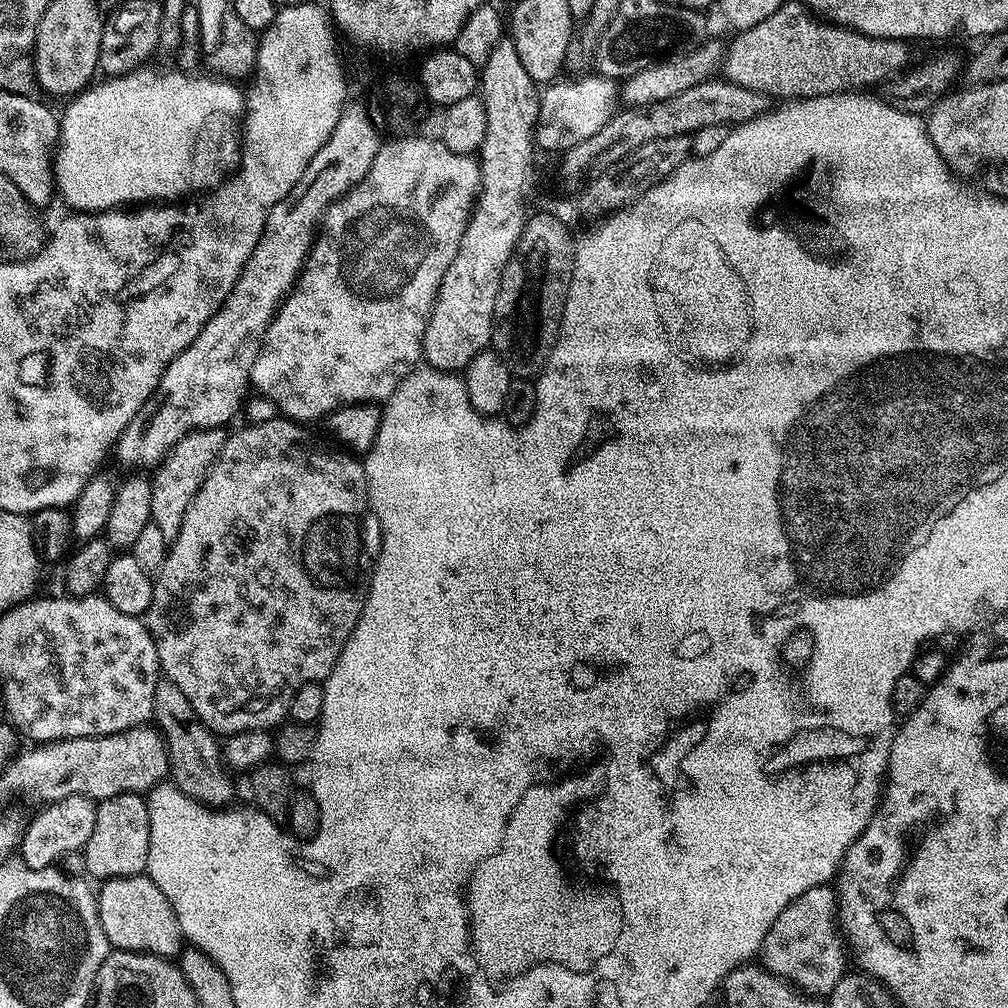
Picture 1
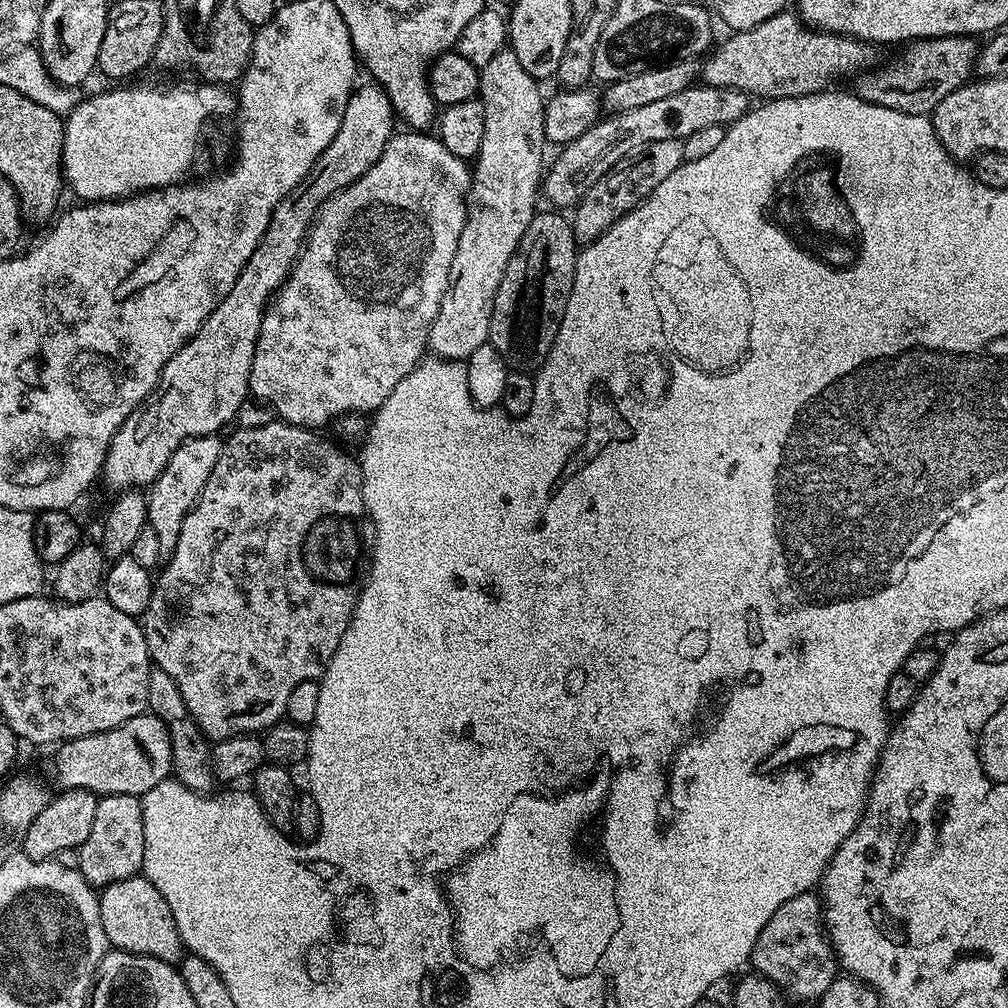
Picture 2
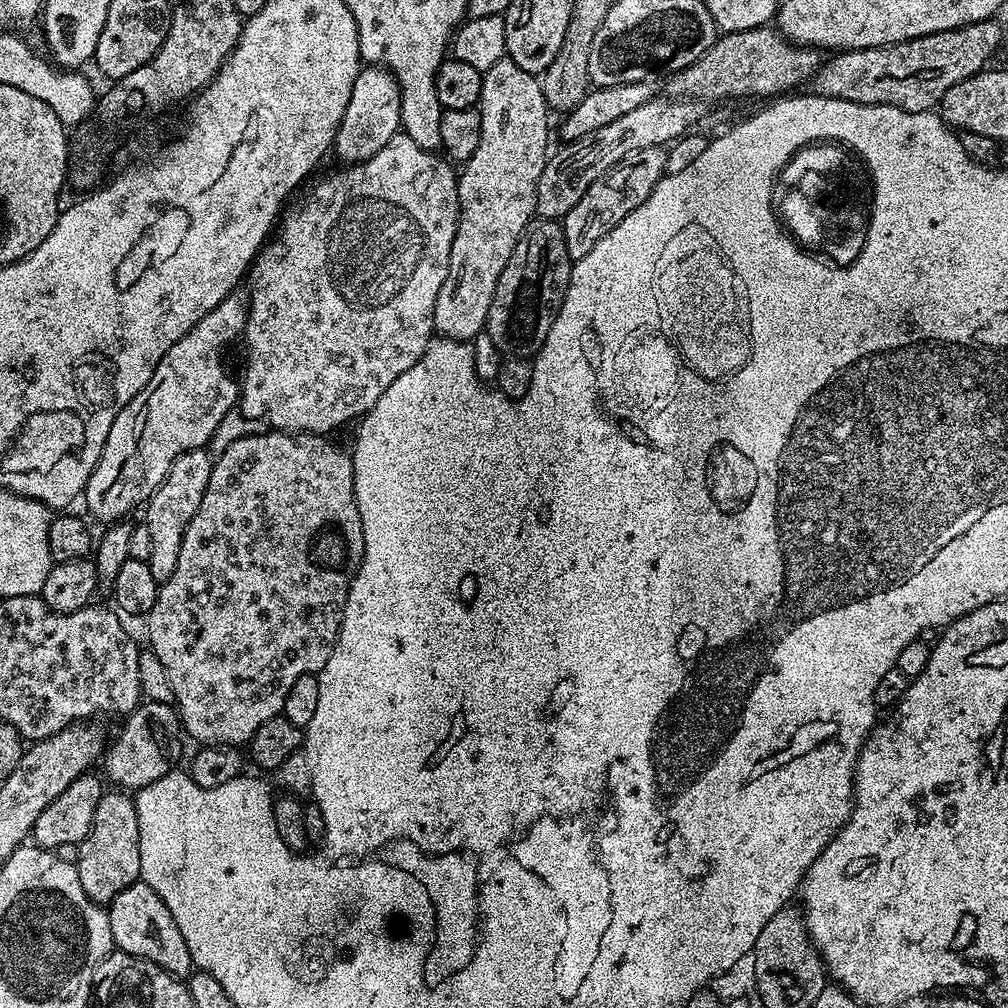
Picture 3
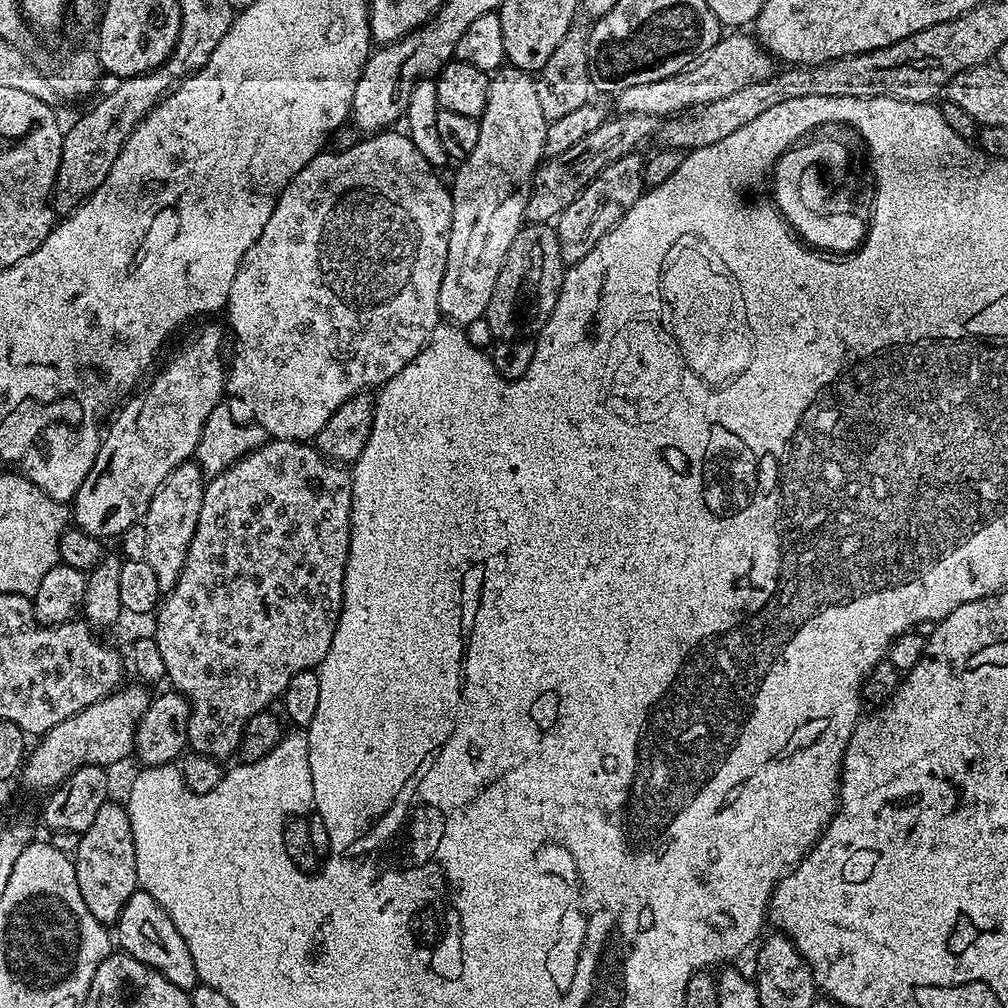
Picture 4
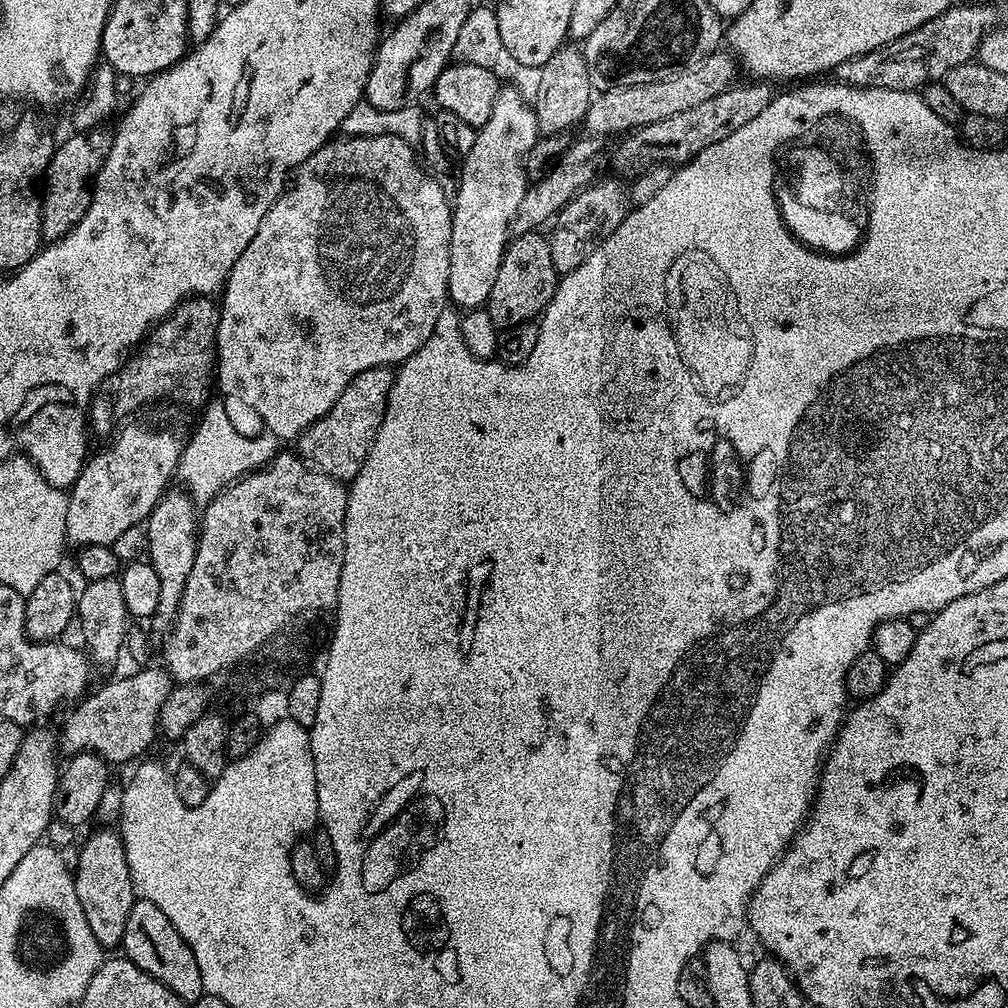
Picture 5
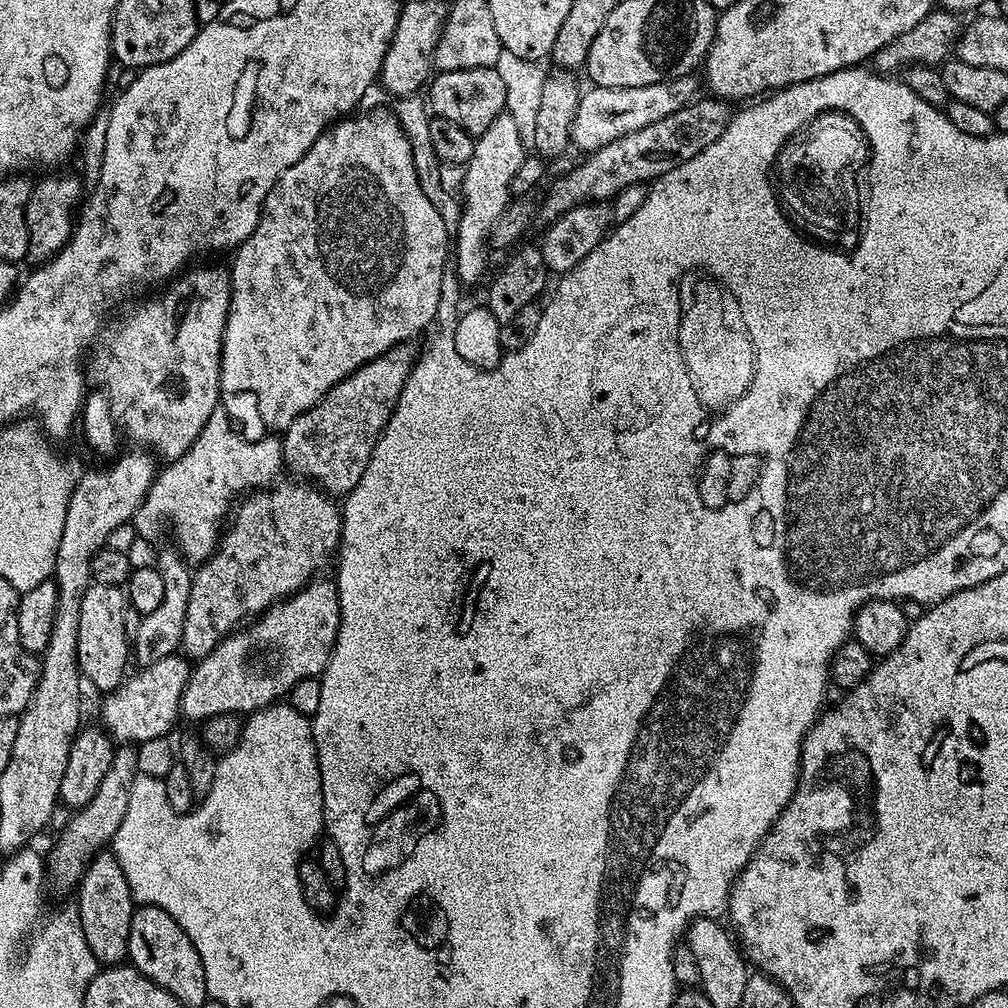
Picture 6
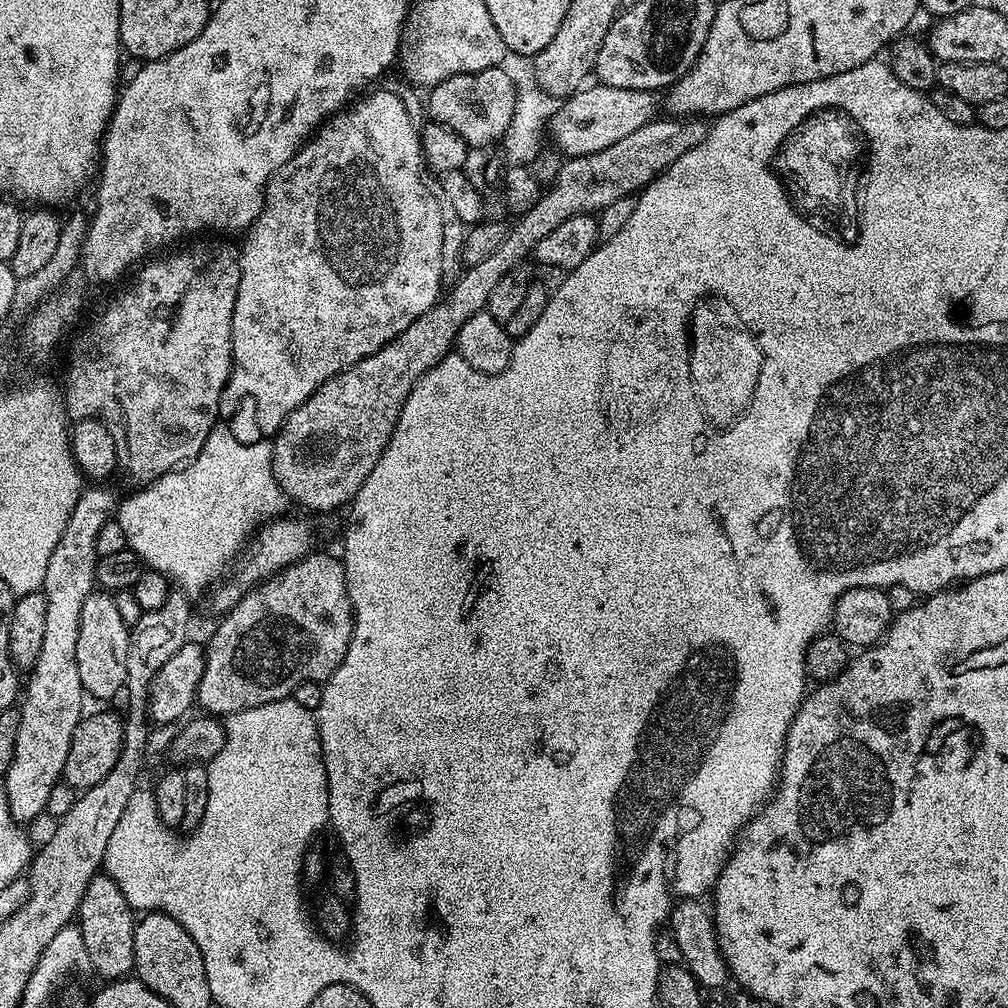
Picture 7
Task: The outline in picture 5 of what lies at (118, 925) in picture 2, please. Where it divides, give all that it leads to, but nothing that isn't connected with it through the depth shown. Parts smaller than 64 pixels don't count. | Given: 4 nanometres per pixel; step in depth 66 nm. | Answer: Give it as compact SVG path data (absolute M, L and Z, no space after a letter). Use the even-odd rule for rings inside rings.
M138 898L132 903L130 918L126 918L122 952L127 959L146 970L146 974L158 978L162 986L174 990L174 994L178 994L178 998L182 998L185 1005L195 1005L198 998L206 995L202 986L202 974L198 970L198 958L194 958L194 950L190 950L186 938L182 938L178 930L174 930L174 922L170 922L170 918L166 918L166 914L162 914L162 910L154 906L154 902Z

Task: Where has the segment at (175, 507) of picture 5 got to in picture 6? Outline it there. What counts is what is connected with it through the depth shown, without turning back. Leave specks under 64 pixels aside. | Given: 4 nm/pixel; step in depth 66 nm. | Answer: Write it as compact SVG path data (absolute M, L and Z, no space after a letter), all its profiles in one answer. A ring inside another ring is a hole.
M169 546L157 554L154 567L162 574L162 603L151 614L140 616L140 625L134 628L130 640L130 652L140 668L150 666L162 658L173 655L180 648L182 630L186 626L186 606L190 602L190 586L193 569L183 552Z

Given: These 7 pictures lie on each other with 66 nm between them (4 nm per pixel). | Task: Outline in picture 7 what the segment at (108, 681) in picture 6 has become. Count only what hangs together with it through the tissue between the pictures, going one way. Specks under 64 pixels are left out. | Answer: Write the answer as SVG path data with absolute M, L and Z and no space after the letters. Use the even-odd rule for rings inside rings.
M93 590L82 606L82 618L78 630L78 678L82 678L82 686L89 697L96 700L112 700L121 695L126 682L126 650L128 649L129 621L124 621L120 608L112 600L113 597L104 590Z

